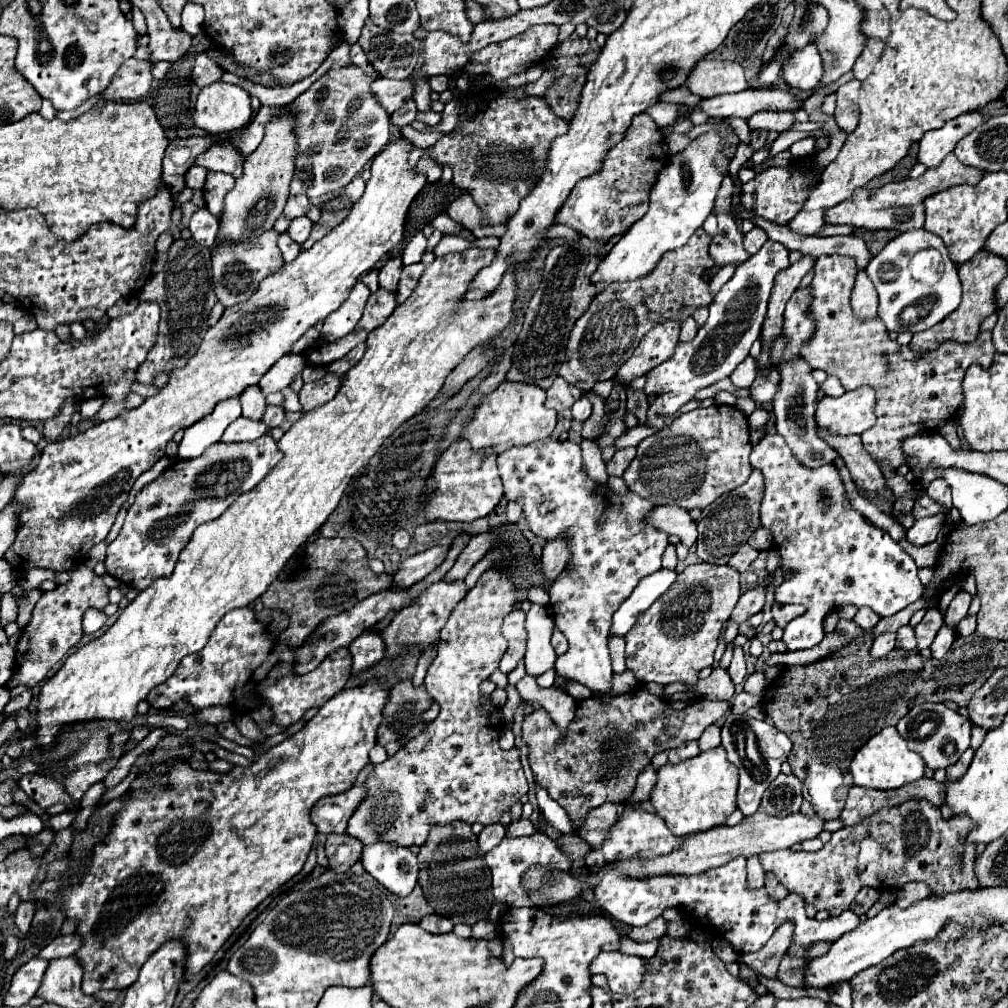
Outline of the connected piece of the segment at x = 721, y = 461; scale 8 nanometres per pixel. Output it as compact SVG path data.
M710 405L684 413L666 429L646 437L622 479L632 493L652 501L652 505L676 505L688 511L704 509L750 477L750 451L746 415L730 405Z

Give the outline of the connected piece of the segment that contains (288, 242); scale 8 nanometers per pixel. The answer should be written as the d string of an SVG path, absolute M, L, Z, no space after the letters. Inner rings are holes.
M280 233L280 237L278 237L278 247L280 247L280 251L282 251L282 257L284 257L284 261L294 261L296 257L298 257L298 253L302 251L302 247L298 245L298 243L294 243L290 237L288 237L288 233Z

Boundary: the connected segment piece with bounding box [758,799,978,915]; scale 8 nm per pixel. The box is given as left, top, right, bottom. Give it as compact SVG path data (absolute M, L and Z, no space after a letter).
M912 799L896 807L884 807L866 817L862 823L842 827L832 833L832 839L816 853L780 849L760 853L760 865L772 873L788 893L802 895L816 909L826 909L830 915L840 915L850 907L862 887L898 889L910 881L926 883L936 895L950 891L976 889L974 877L974 845L964 849L964 837L972 829L972 821L960 815L944 819L940 809L924 799Z

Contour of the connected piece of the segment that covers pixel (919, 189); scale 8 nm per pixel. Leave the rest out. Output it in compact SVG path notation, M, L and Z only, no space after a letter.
M950 153L940 167L936 169L928 169L922 177L918 179L902 179L898 183L888 183L880 189L856 189L852 193L852 197L848 197L846 201L842 201L840 205L828 209L826 213L826 223L832 225L852 225L852 227L864 227L864 229L898 229L898 231L910 231L910 229L918 229L924 225L924 205L922 201L938 191L956 187L956 185L972 185L978 183L984 177L982 169L976 167L966 167L962 165L954 153Z

